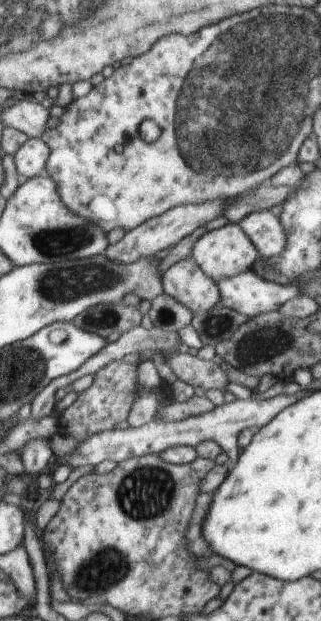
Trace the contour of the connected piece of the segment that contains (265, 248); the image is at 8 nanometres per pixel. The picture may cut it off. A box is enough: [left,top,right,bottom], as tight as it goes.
[238,210,287,259]

